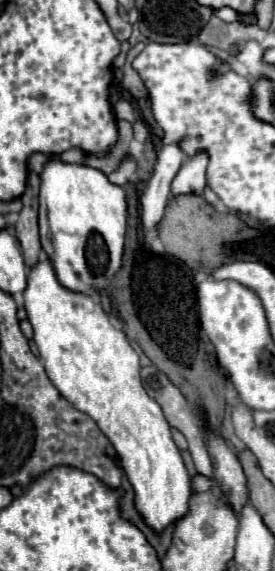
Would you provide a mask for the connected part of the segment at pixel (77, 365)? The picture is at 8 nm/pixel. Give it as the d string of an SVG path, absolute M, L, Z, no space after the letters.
M48 260L38 262L28 272L28 286L24 290L24 308L34 328L34 342L38 346L40 358L44 360L44 366L52 384L60 390L64 398L68 398L68 402L72 402L78 410L88 414L114 444L120 456L120 464L134 488L134 506L138 514L142 516L142 520L146 522L146 526L152 528L156 534L160 534L170 524L176 524L178 520L182 520L190 512L192 478L184 466L180 448L176 446L172 438L172 428L162 408L158 406L156 400L152 400L146 394L140 382L138 354L128 344L124 332L116 330L110 324L104 310L96 306L90 296L72 294L70 290L64 290Z

